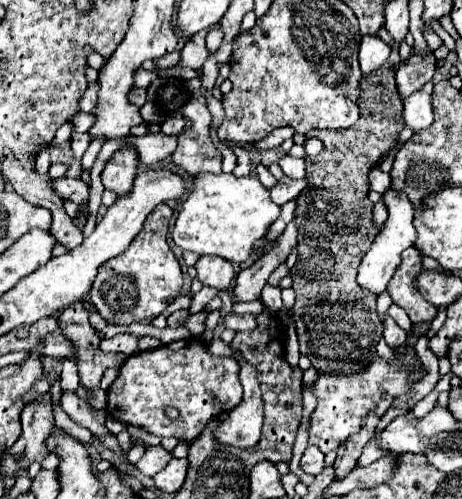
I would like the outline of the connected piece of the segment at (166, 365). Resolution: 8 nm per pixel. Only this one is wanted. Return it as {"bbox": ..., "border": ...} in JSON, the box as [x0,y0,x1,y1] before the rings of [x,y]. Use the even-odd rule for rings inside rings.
{"bbox":[107,338,241,440],"border":[[[187,338],[129,356],[117,380],[107,390],[107,414],[121,424],[139,426],[153,436],[195,440],[213,416],[221,414],[221,410],[233,410],[241,394],[237,360],[229,356],[211,356],[201,342]],[[167,406],[179,410],[179,420],[171,420],[165,414]]]}

